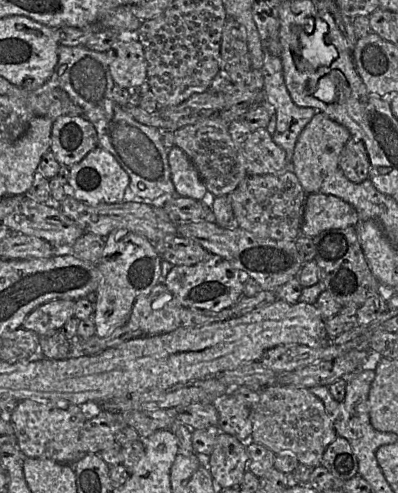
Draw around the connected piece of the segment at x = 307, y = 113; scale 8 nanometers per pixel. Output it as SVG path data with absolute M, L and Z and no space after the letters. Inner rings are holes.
M265 45L261 71L264 78L265 105L269 109L270 119L271 116L276 116L272 139L285 151L291 168L297 139L317 111L310 107L299 107L292 101L284 82L281 57L273 55Z

